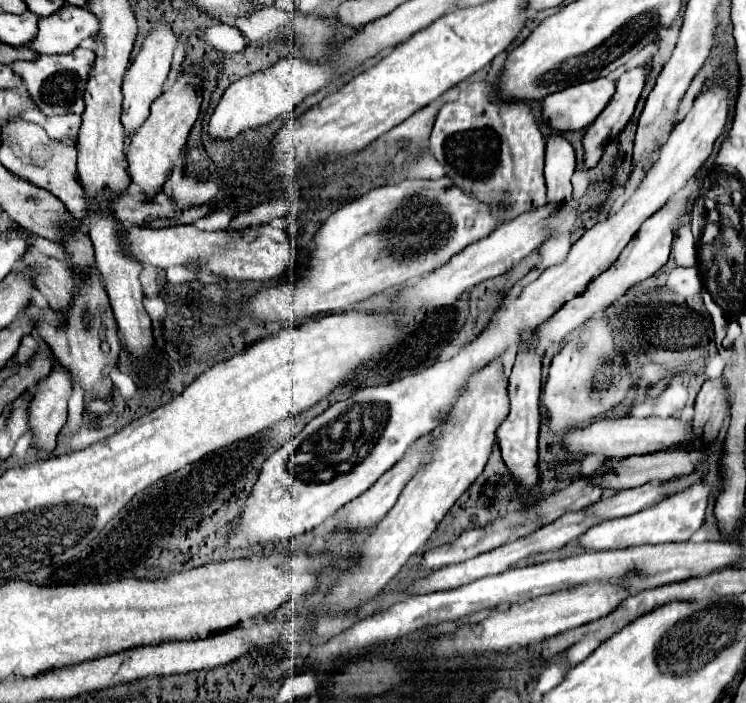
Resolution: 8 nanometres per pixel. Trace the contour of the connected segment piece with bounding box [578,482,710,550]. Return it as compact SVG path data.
M700 482L684 492L664 498L662 502L658 502L650 508L644 508L642 512L636 512L636 514L624 516L624 518L606 520L606 522L600 522L600 524L588 528L584 534L578 536L578 544L584 550L614 550L614 548L628 548L628 546L640 546L640 544L662 544L662 542L690 540L690 536L704 522L708 496L710 496L710 486Z

